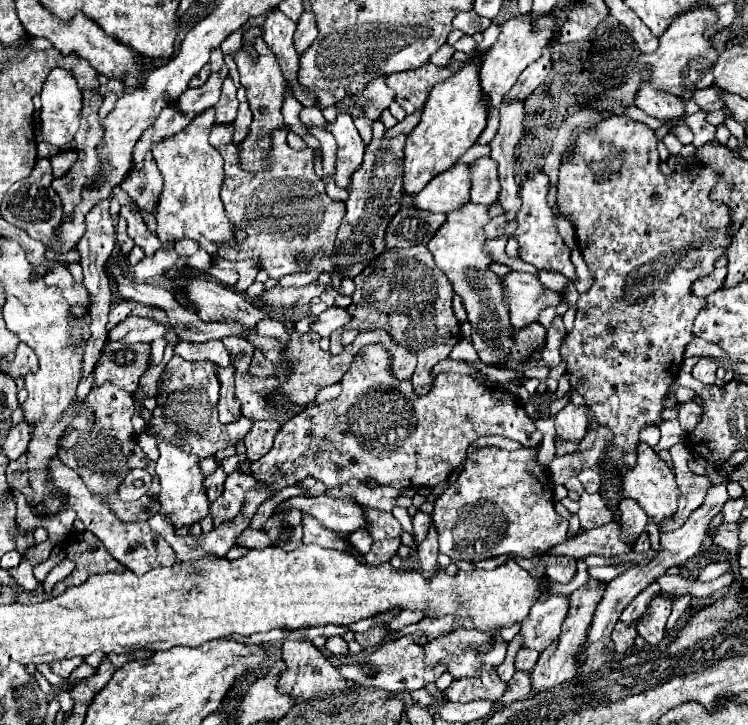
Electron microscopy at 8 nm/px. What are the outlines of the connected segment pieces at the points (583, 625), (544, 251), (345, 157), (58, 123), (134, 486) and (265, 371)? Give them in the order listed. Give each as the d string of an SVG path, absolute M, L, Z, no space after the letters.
M588 578L588 582L582 588L578 588L576 592L572 592L572 596L570 596L570 616L566 618L566 624L562 624L562 634L558 638L556 652L554 650L544 650L540 654L534 670L532 670L532 686L534 686L536 692L542 692L542 690L552 688L556 684L562 684L566 680L572 680L578 674L578 656L580 656L582 646L586 642L594 610L596 610L596 606L602 600L604 588L606 588L606 584L602 580Z
M538 172L536 176L528 178L522 188L520 188L520 198L522 198L522 208L518 212L518 228L516 228L516 238L520 244L520 258L536 268L550 270L550 272L560 272L568 280L576 280L576 268L570 262L570 248L564 244L562 236L556 230L556 214L548 206L548 186L550 180L544 172Z
M338 114L338 120L334 124L326 124L324 128L328 132L332 132L338 142L338 160L336 160L334 182L336 182L336 186L350 190L350 178L352 178L354 170L358 170L358 166L362 164L366 144L362 142L352 116L348 116L348 114Z
M54 68L50 76L46 78L46 84L42 88L42 112L40 112L40 132L38 140L48 142L52 146L64 146L74 140L74 134L80 126L80 110L82 110L82 92L78 90L78 84L72 76L72 72L66 72L62 68Z
M132 468L132 470L126 474L124 482L118 486L118 498L120 498L122 502L138 500L142 494L148 492L150 482L152 482L152 476L150 476L146 470L142 470L142 468Z
M254 352L252 366L250 366L250 374L254 374L254 376L276 376L274 364L270 364L270 362L262 356L262 352Z

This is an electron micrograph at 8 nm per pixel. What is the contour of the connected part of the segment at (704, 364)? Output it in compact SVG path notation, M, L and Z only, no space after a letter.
M700 358L698 364L692 370L692 376L704 384L714 384L716 380L716 368L718 364L712 358Z

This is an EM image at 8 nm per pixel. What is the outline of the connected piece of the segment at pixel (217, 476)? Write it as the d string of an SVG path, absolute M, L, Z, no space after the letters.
M216 468L216 472L202 482L204 492L206 492L206 498L208 498L210 502L214 502L214 500L222 494L222 490L224 490L224 480L226 480L226 472L224 472L222 468Z

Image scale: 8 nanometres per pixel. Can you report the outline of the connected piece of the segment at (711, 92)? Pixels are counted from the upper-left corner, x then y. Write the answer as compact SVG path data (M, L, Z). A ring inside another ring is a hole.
M706 88L706 90L698 90L696 94L694 94L694 98L692 100L696 100L698 104L700 104L700 108L702 110L708 110L708 112L712 112L712 110L722 110L722 108L726 108L726 104L722 102L722 92L716 88Z

